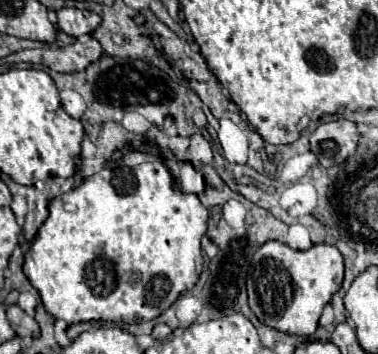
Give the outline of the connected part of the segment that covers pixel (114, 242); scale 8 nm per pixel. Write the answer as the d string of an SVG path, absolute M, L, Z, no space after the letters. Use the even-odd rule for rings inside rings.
M130 152L118 164L108 164L84 180L82 186L50 202L50 216L40 226L26 254L24 274L38 290L48 314L68 324L88 320L118 324L154 320L168 310L182 292L196 284L202 272L200 240L206 234L206 222L208 210L198 196L184 194L174 186L174 178L162 158Z

